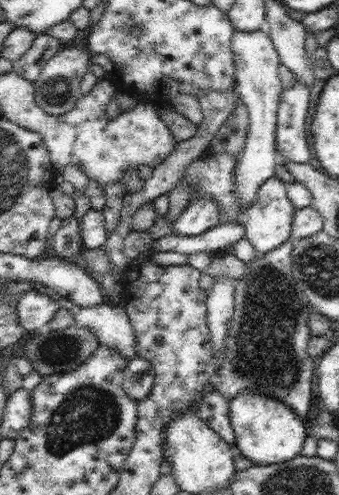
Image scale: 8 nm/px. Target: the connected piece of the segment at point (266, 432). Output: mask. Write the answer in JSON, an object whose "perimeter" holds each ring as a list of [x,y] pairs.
{"perimeter":[[[241,391],[229,401],[229,413],[233,426],[235,452],[251,459],[253,464],[269,465],[285,462],[301,454],[305,439],[309,436],[309,422],[279,399],[267,397],[261,391]]]}

